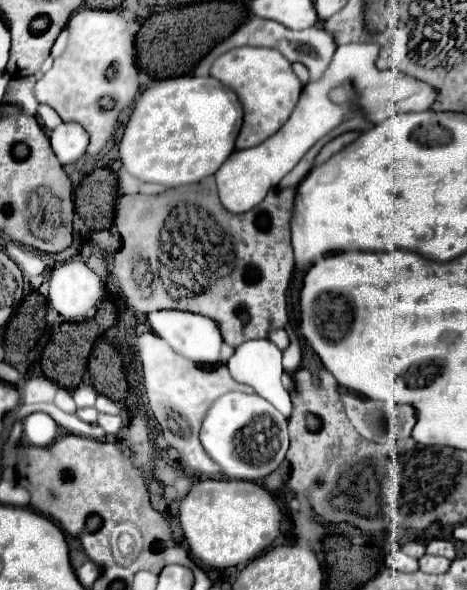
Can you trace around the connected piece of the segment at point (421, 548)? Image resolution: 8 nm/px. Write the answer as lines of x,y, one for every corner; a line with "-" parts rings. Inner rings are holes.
407,542
407,544
401,546
401,550
403,550
405,554
409,554
409,556
413,556
413,558
419,560
419,558
425,554
425,544
423,544
423,542

